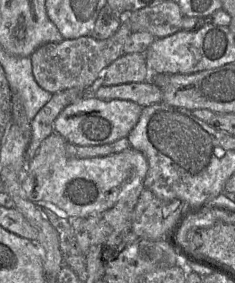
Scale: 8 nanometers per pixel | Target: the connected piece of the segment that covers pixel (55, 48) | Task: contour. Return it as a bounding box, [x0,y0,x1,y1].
[30,19,131,94]

